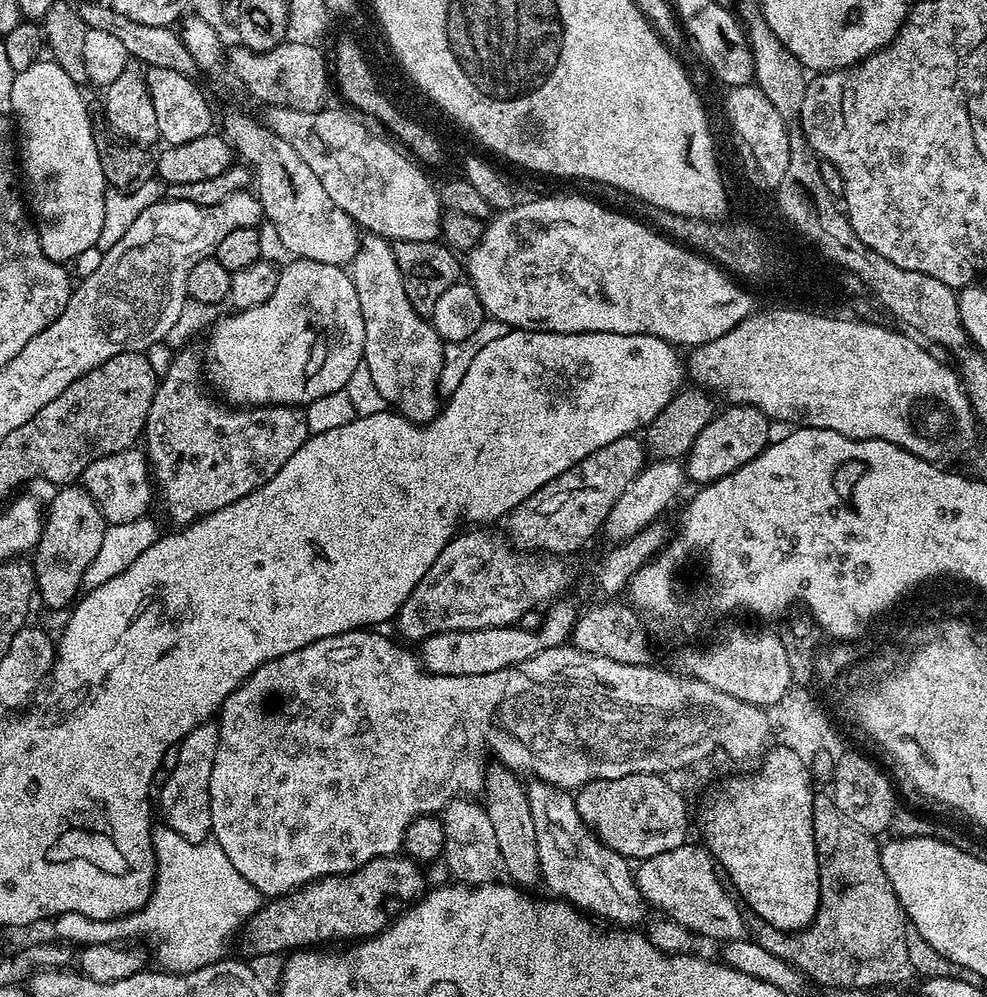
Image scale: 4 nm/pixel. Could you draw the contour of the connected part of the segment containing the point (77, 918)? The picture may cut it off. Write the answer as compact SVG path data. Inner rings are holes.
M166 826L153 827L151 833L152 849L156 859L156 887L152 889L152 896L147 904L131 916L121 916L119 920L95 920L86 918L86 914L67 912L55 917L55 934L61 941L71 942L76 946L87 946L89 944L110 944L113 942L127 941L127 936L144 936L149 932L156 939L156 960L161 969L165 972L193 972L213 964L216 960L225 955L224 947L228 939L235 937L244 924L262 906L262 897L259 890L250 886L234 865L222 846L218 846L215 838L209 838L198 842L190 842L182 838L174 830Z

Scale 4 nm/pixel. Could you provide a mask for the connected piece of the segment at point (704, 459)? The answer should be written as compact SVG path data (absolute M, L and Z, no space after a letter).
M736 404L725 409L723 413L717 413L703 428L686 456L685 472L692 482L698 482L697 485L712 483L738 468L745 467L749 461L756 459L758 453L765 451L771 441L770 418L757 407Z

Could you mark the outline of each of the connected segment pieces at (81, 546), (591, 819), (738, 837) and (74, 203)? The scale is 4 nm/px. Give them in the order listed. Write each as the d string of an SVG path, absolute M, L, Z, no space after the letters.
M64 486L57 492L60 493L46 504L40 541L36 543L34 549L36 592L39 603L41 600L46 607L67 609L81 591L90 562L98 558L106 521L98 510L94 498L90 498L90 494L83 486Z
M654 772L630 774L609 780L590 780L575 793L574 799L578 814L582 814L584 825L592 829L602 843L619 856L632 862L649 860L666 850L674 850L689 839L688 804L667 784L663 775Z
M785 746L777 747L769 747L763 753L755 770L747 774L733 775L723 781L725 784L717 790L716 797L704 808L700 828L704 831L703 847L707 848L713 861L721 869L724 867L728 871L727 883L731 885L735 895L743 901L746 908L748 903L747 911L749 913L752 911L758 919L765 920L768 923L765 925L769 929L781 934L795 934L807 928L816 917L816 911L820 909L822 877L812 833L814 780L806 760L804 764L804 756L801 753Z
M41 58L12 77L12 114L18 133L18 168L26 189L26 200L31 215L38 221L42 254L62 265L67 265L68 260L83 252L93 251L103 228L106 181L102 174L102 162L98 158L98 146L94 146L92 116L84 105L84 96L80 91L81 85L75 84L52 58Z

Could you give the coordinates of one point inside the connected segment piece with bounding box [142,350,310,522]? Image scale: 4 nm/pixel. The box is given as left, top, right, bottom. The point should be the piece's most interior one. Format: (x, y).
(204, 456)

